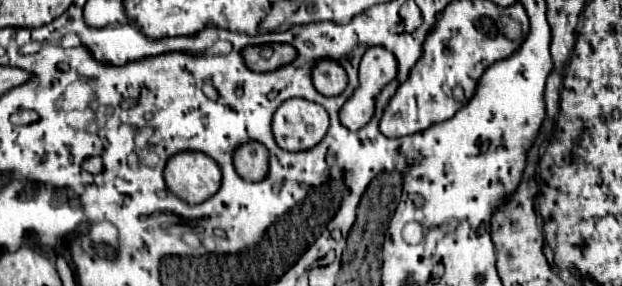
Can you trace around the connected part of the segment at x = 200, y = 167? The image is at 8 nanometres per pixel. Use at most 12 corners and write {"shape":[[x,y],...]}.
{"shape":[[184,151],[166,163],[176,197],[196,205],[220,189],[212,157]]}

